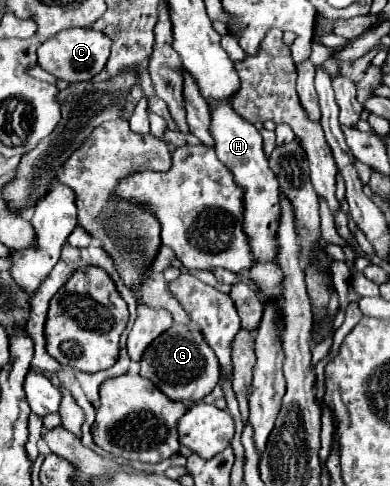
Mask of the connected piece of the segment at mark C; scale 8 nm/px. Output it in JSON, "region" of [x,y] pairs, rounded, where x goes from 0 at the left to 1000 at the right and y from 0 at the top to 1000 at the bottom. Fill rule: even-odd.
{"region":[[[236,58],[164,62],[159,70],[144,70],[138,78],[118,82],[97,99],[97,132],[118,148],[138,152],[154,165],[169,165],[174,173],[236,165],[267,140],[277,115],[282,115],[282,78],[251,62],[236,62]]]}

